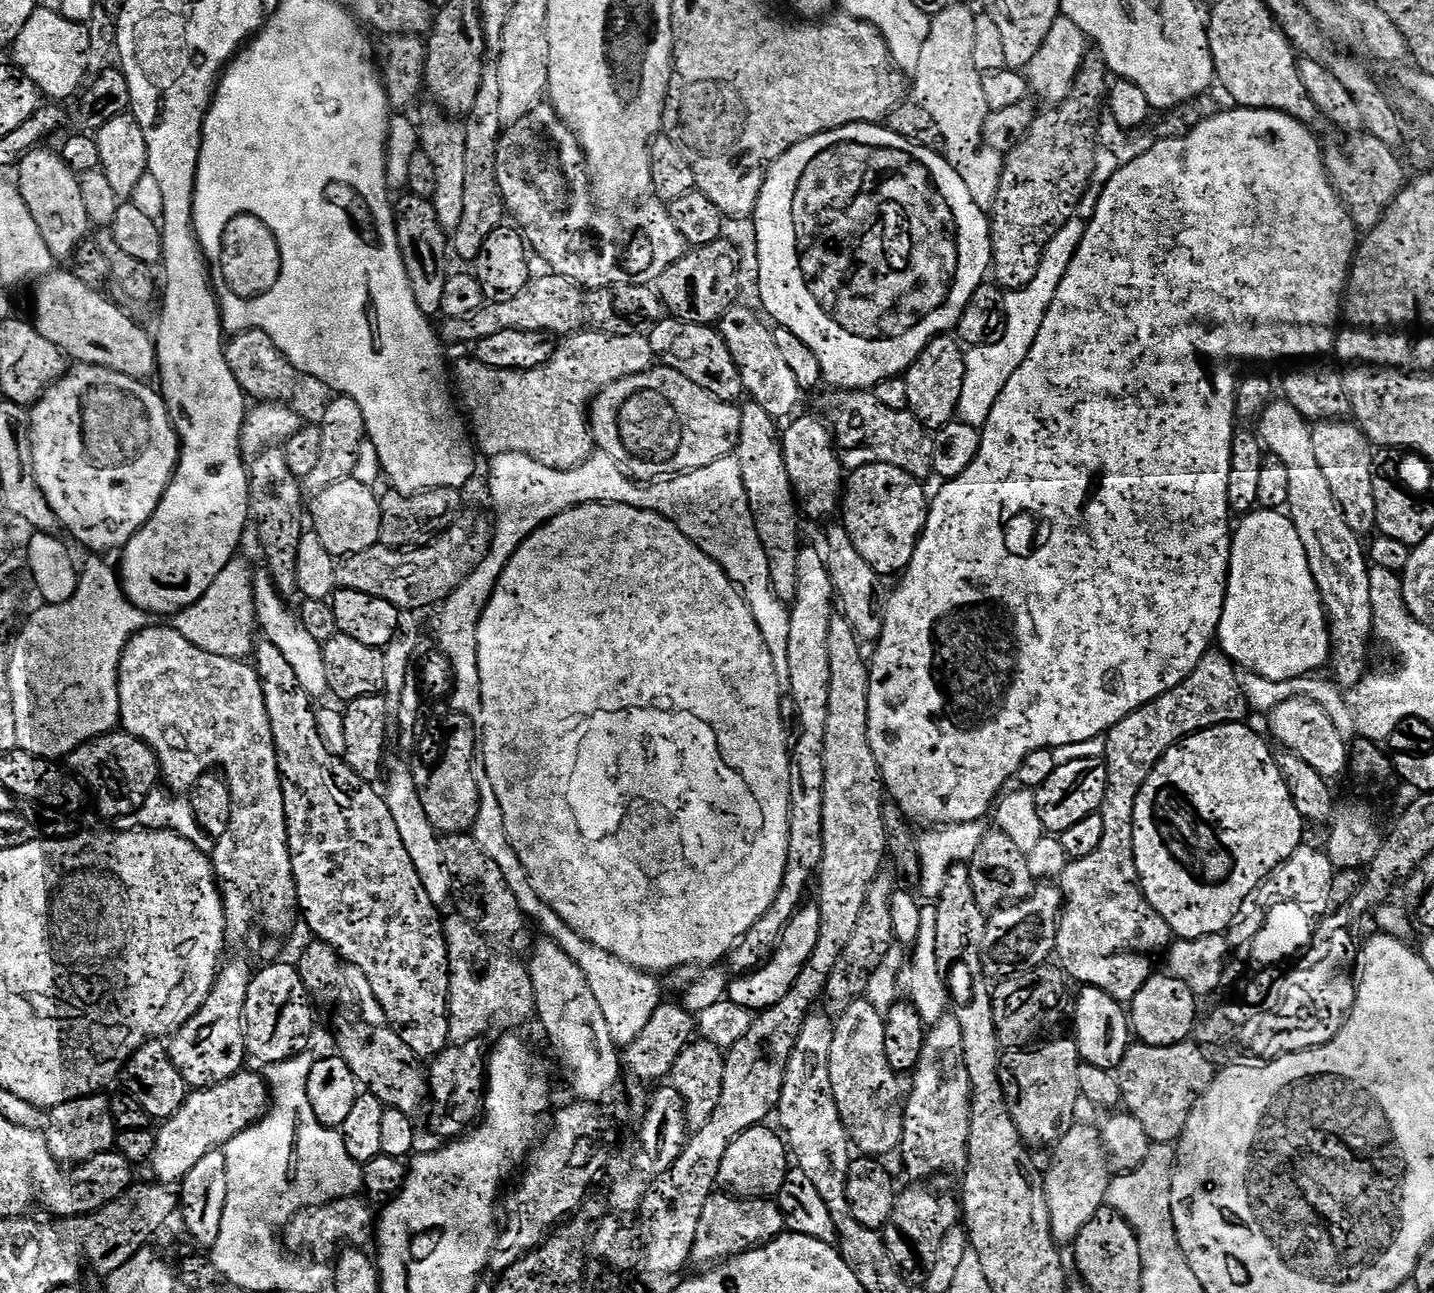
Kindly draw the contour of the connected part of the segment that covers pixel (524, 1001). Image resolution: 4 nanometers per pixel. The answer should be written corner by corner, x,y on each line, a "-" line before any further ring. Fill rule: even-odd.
464,916
447,917
444,937
448,943
448,1039
451,1043
480,1040
495,1016
524,1020
535,1013
534,982
530,982
528,965
523,959
515,960
511,951
486,942
469,917
468,920

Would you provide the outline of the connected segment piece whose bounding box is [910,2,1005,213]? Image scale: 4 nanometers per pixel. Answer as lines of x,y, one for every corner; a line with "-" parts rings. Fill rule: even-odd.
954,2
937,16
931,17
932,25
922,56
910,82
914,103
930,113
938,122
944,139
943,155
954,166
958,178
966,182
966,190
978,202
983,212
991,213
998,194
998,182
1002,178
1005,157
986,144
984,123
990,111
986,94
982,90
982,74
974,66
974,26
977,13
966,5

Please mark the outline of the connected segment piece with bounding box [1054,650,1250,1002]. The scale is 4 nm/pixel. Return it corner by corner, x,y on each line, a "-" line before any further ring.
1210,650
1198,662
1198,666
1181,684
1174,686
1166,694
1159,696
1154,702
1134,710
1122,722
1118,722
1103,737
1104,752
1102,759
1108,766
1108,785
1106,798
1102,802
1099,814
1102,818
1102,842
1098,850
1081,860
1068,862
1064,872
1058,877
1058,887
1063,893
1063,911
1060,924
1057,926
1055,959
1069,981
1077,980
1077,985
1097,988
1110,998
1121,1002
1131,1002
1134,994
1142,990
1142,986
1153,976
1152,955
1163,953
1173,943
1174,937
1170,926
1150,906
1144,892
1140,889
1140,875
1134,858
1134,806
1146,778
1154,770
1154,766
1179,740
1192,736
1207,728
1219,724
1238,724
1247,721
1250,716
1250,705
1244,697
1244,688
1240,685
1241,673
1223,652

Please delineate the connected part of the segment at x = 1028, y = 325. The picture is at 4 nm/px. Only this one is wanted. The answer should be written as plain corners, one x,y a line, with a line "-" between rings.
1083,219
1068,220
1066,226
1062,226
1062,230
1054,234
1054,238
1050,238
1038,266
1038,274
1034,274
1034,282
1007,293
1006,334
1002,334
1002,342
978,344
967,349
965,381
962,382
958,409
959,419
965,424
983,429
990,418
990,410
994,410
994,402
998,402
998,394
1002,394
1006,382
1010,382
1014,370
1018,370
1018,366
1026,362
1026,354
1030,354
1030,346
1034,346
1038,330
1042,330
1042,318
1046,318
1046,310
1050,310
1050,302
1054,302
1054,294
1058,294
1058,286
1062,286
1062,278
1066,278
1066,270
1082,242
1085,227

